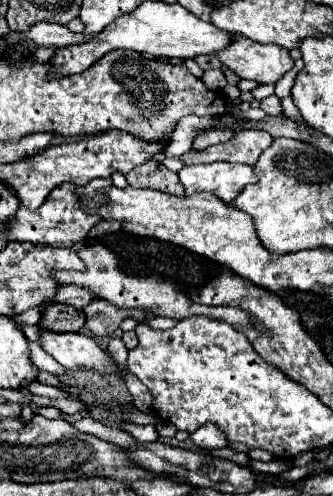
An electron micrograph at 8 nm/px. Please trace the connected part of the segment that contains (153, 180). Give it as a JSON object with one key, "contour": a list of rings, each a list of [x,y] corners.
{"contour":[[[150,160],[148,164],[142,164],[140,168],[134,168],[126,176],[128,184],[132,188],[154,188],[160,192],[168,192],[174,196],[182,196],[182,184],[178,180],[178,174],[170,172],[164,164]]]}

